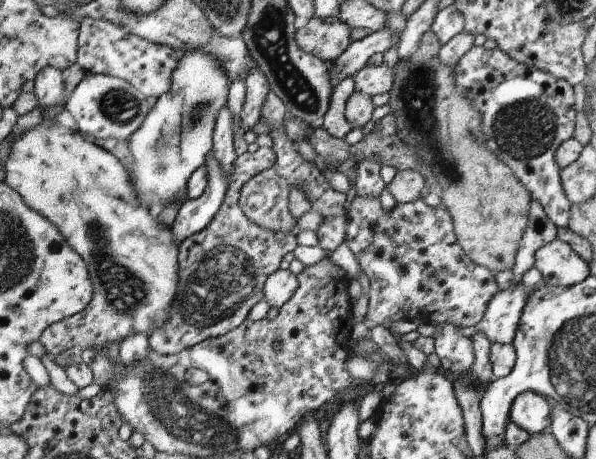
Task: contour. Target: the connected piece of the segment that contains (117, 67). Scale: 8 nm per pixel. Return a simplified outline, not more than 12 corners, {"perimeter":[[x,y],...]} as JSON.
{"perimeter":[[83,20],[79,64],[160,98],[177,49]]}

